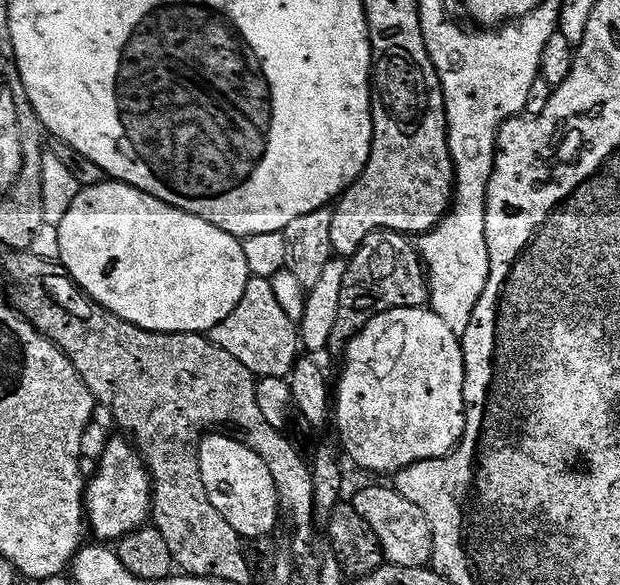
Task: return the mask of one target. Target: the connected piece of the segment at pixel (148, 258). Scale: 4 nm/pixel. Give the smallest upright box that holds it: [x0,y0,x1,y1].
[56,180,252,334]

